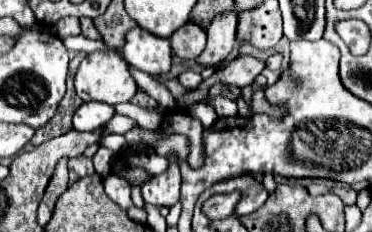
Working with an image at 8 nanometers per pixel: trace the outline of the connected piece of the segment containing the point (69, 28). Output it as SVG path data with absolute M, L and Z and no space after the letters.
M64 17L58 21L58 37L66 39L70 35L80 35L80 21L78 17Z

